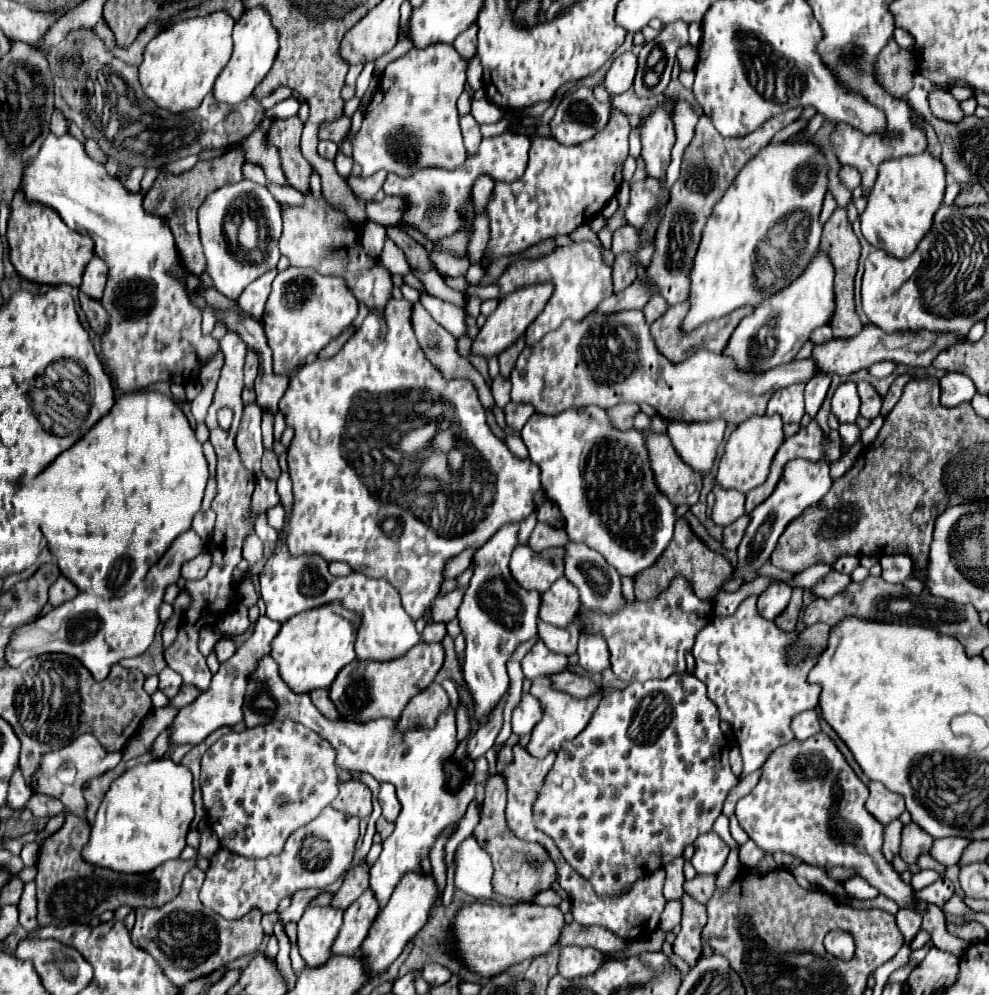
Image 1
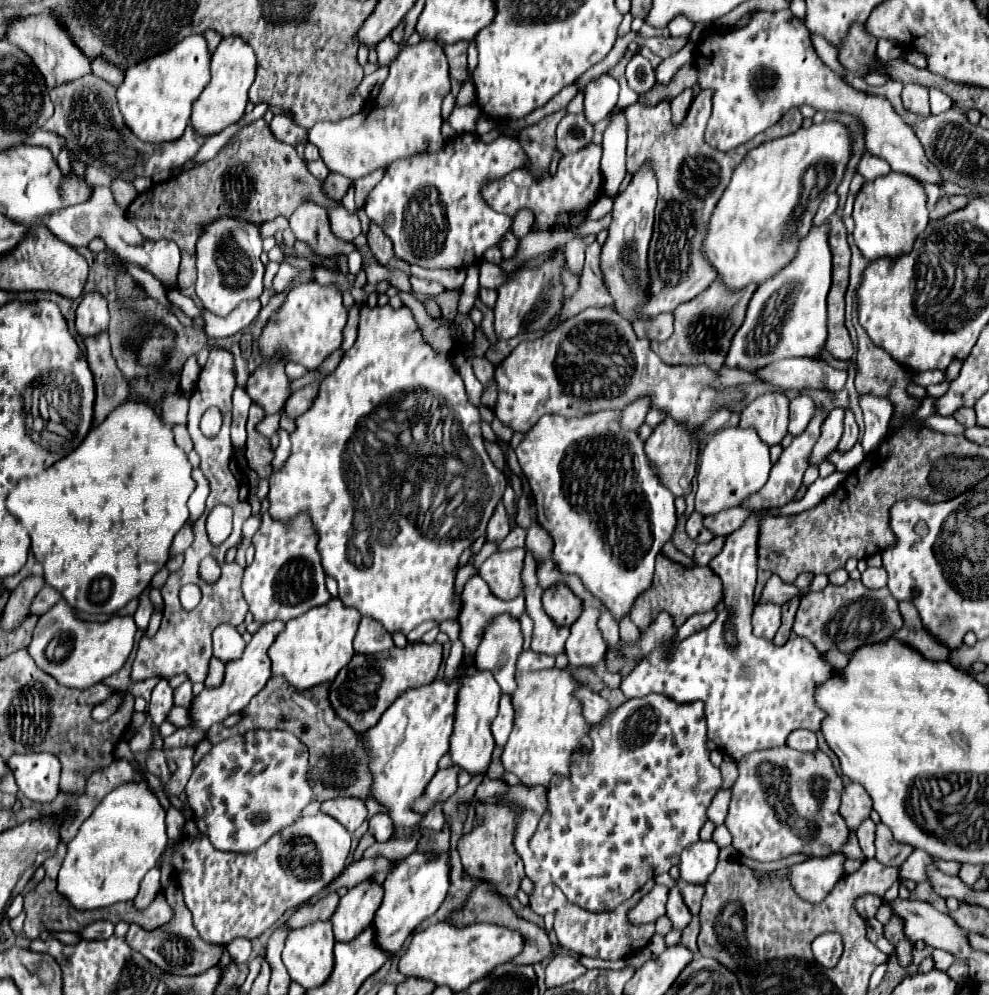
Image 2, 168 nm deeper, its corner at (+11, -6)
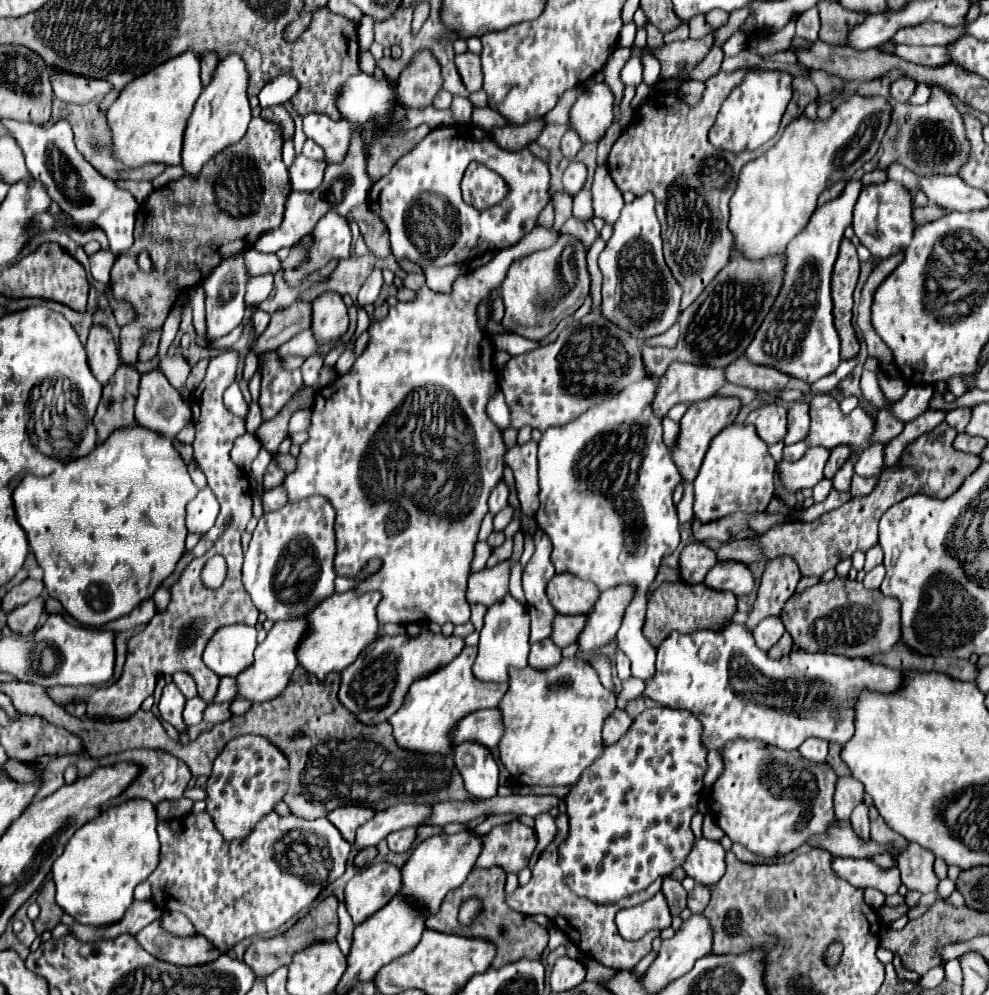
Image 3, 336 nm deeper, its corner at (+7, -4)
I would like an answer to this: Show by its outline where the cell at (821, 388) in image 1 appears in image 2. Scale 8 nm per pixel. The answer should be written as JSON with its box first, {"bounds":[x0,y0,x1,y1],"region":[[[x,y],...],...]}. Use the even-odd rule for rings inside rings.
{"bounds":[789,395,815,437],"region":[[[807,395],[795,397],[789,405],[789,433],[793,437],[799,437],[807,429],[813,413],[815,413],[815,403],[811,397]]]}

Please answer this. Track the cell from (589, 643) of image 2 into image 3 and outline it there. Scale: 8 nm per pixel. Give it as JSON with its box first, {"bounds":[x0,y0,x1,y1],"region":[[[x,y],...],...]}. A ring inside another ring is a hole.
{"bounds":[579,587,631,651],"region":[[[613,587],[599,595],[593,611],[587,615],[587,625],[579,633],[579,651],[599,651],[615,641],[623,611],[631,601],[631,587]]]}

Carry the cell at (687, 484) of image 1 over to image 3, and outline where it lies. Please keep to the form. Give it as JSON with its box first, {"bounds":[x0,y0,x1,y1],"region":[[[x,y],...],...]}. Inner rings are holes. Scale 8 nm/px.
{"bounds":[671,397,741,483],"region":[[[709,397],[709,399],[703,399],[703,401],[695,401],[689,405],[689,409],[685,411],[683,419],[679,421],[679,435],[677,435],[677,441],[675,445],[671,447],[671,457],[673,457],[673,463],[677,465],[681,477],[685,483],[693,483],[693,479],[697,477],[699,473],[699,467],[703,463],[703,457],[709,449],[709,443],[711,439],[723,431],[727,425],[731,425],[739,413],[739,407],[741,407],[741,401],[737,397]]]}

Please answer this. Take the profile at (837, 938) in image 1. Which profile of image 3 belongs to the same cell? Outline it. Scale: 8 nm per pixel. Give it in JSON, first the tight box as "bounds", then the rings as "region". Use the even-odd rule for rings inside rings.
{"bounds":[825,943,843,967],"region":[[[831,943],[827,949],[825,949],[825,963],[829,967],[835,967],[839,961],[841,961],[841,953],[843,953],[843,943]]]}

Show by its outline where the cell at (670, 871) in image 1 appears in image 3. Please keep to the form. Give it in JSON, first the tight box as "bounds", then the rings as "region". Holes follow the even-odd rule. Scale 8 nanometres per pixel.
{"bounds":[615,891,671,939],"region":[[[659,891],[653,899],[635,905],[631,909],[621,909],[617,913],[615,923],[619,925],[619,933],[629,939],[641,939],[651,929],[665,929],[671,925],[671,915],[667,907],[665,895]]]}

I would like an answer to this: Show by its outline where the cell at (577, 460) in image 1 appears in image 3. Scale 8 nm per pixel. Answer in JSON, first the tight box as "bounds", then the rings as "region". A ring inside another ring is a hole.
{"bounds":[535,379,681,679],"region":[[[645,379],[645,381],[639,381],[639,383],[633,383],[631,387],[625,387],[615,399],[609,399],[607,403],[599,403],[595,407],[591,407],[591,411],[585,411],[579,419],[563,425],[563,427],[551,427],[543,433],[541,441],[539,441],[539,501],[541,501],[541,507],[535,515],[535,521],[539,523],[539,527],[549,535],[551,543],[553,543],[553,553],[551,553],[551,561],[555,565],[555,571],[561,575],[561,573],[571,573],[583,581],[591,581],[597,585],[599,591],[605,591],[605,589],[611,589],[611,587],[619,587],[619,585],[633,585],[635,587],[635,595],[631,599],[631,603],[627,605],[625,609],[625,615],[623,615],[623,623],[621,623],[621,629],[617,631],[617,647],[621,651],[627,653],[627,657],[631,659],[631,671],[635,677],[639,679],[647,679],[655,673],[655,647],[651,647],[651,643],[647,643],[645,635],[641,633],[641,627],[643,627],[643,619],[645,619],[645,605],[647,605],[647,591],[651,587],[651,583],[655,581],[657,577],[657,569],[661,565],[661,559],[669,553],[673,553],[679,545],[679,519],[677,519],[677,509],[673,505],[673,491],[675,487],[681,483],[681,475],[669,455],[669,449],[667,445],[663,443],[661,439],[661,419],[655,419],[655,415],[651,415],[651,399],[655,397],[655,381],[653,379]]]}

